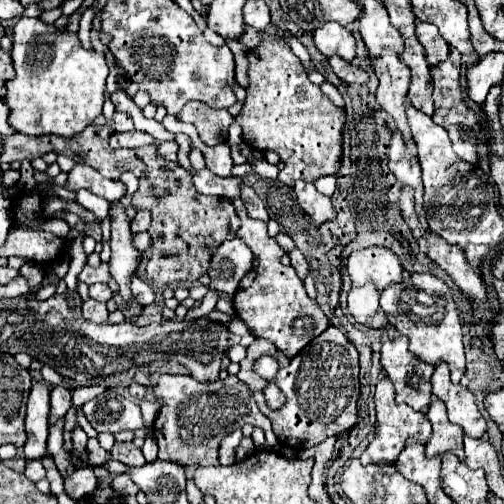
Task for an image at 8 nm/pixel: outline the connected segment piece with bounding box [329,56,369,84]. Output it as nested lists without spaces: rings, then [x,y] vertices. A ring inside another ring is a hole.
[[[331,56],[331,58],[329,58],[329,64],[331,64],[333,72],[335,72],[343,82],[347,82],[347,84],[353,84],[353,82],[363,84],[363,82],[369,80],[369,74],[367,74],[365,70],[361,70],[359,66],[355,66],[355,64],[351,64],[351,62],[345,62],[345,60],[339,58],[339,56]]]

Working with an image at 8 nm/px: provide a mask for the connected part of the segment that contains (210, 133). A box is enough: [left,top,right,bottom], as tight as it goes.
[177,102,233,146]

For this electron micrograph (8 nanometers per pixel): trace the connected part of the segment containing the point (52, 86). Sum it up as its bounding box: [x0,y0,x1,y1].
[5,16,109,138]

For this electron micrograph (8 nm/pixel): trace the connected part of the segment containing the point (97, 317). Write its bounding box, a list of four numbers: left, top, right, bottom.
[83,300,107,324]

